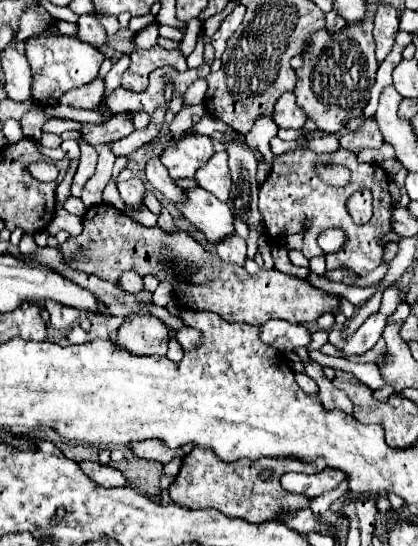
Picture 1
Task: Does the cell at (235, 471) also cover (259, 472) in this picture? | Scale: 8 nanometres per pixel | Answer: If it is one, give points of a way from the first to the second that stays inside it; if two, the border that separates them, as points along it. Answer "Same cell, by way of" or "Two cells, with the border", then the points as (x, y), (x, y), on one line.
Same cell, by way of (247, 474)

